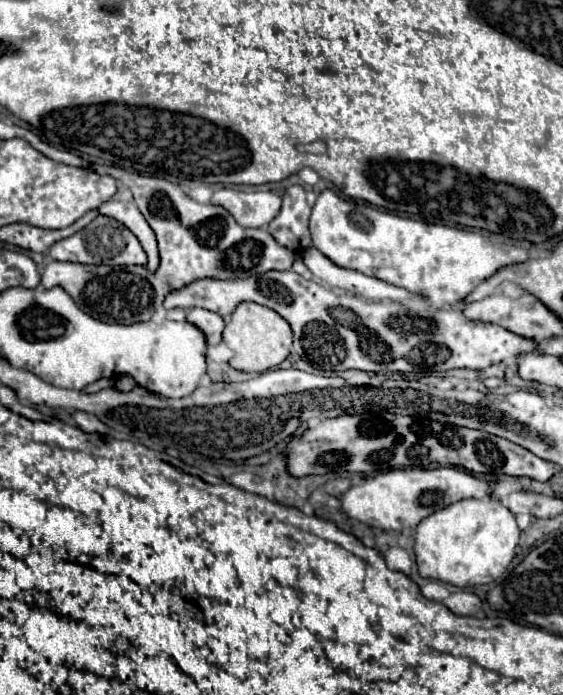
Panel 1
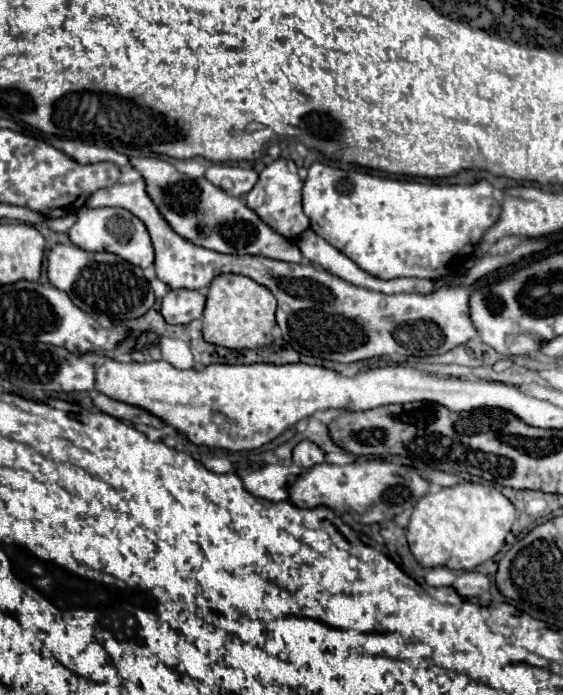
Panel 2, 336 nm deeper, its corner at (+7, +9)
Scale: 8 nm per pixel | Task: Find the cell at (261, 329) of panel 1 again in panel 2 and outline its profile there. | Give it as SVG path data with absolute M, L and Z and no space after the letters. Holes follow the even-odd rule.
M220 274L210 282L206 296L206 308L202 318L204 340L232 350L252 350L268 346L272 342L272 328L276 326L274 312L276 298L266 286L242 274Z

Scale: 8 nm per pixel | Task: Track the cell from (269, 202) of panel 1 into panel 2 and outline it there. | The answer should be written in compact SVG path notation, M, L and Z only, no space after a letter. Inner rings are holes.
M212 164L206 170L206 180L210 180L214 186L226 190L230 196L242 198L244 194L248 194L252 190L252 186L258 180L258 174L252 168Z

